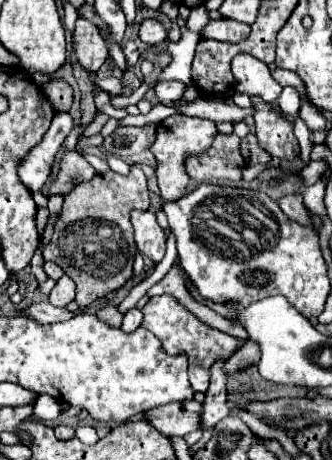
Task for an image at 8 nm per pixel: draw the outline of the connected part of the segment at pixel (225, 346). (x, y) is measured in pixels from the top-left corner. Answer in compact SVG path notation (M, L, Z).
M162 294L154 296L148 300L148 304L142 308L142 328L148 328L154 332L154 336L162 342L162 348L166 354L186 354L190 360L190 384L192 384L192 374L196 374L198 380L206 380L210 384L210 366L218 362L218 358L230 358L236 350L242 348L244 340L228 336L220 330L210 328L208 324L200 322L190 310L186 310L174 296Z

